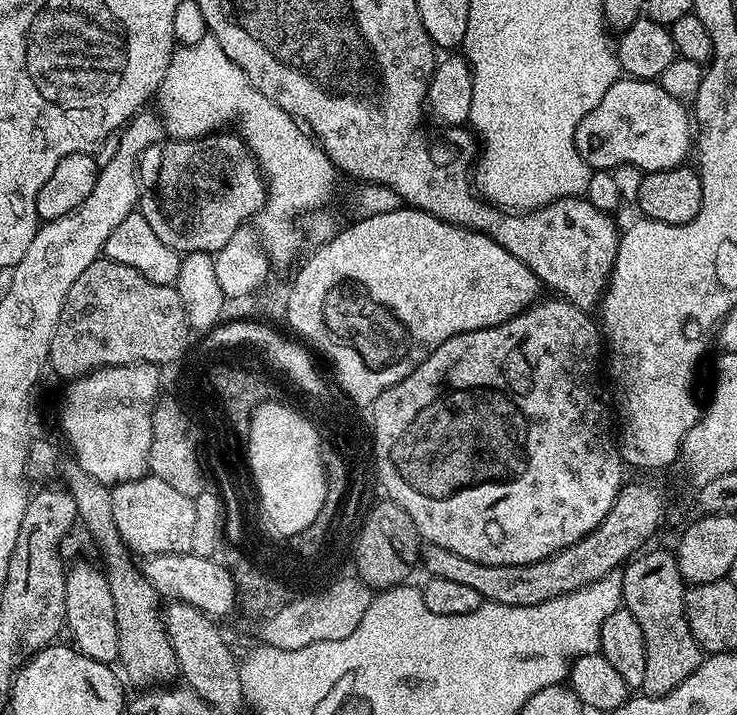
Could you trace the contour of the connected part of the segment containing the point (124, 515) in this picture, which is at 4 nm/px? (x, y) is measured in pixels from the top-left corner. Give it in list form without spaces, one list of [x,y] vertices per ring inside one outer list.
[[[146,474],[137,480],[122,482],[115,485],[111,491],[114,521],[118,528],[118,534],[121,535],[123,543],[133,553],[137,552],[137,557],[191,552],[192,543],[194,542],[194,506],[196,505],[193,497],[182,494],[179,490],[174,490],[174,486],[169,486],[168,483],[162,482],[162,478],[151,474]]]

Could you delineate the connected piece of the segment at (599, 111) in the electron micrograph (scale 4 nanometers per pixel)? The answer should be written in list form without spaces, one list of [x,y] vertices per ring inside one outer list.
[[[621,78],[602,94],[602,102],[590,110],[578,122],[574,130],[574,142],[578,146],[578,154],[593,170],[611,170],[617,168],[619,164],[633,164],[641,172],[661,172],[662,169],[670,170],[671,168],[681,167],[684,160],[694,148],[694,120],[686,109],[685,101],[678,98],[670,98],[666,90],[656,80],[638,80],[635,78]]]

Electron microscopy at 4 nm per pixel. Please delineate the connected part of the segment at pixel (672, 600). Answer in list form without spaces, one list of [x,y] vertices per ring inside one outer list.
[[[671,551],[648,552],[637,555],[622,568],[622,604],[634,614],[638,626],[642,626],[642,638],[646,638],[646,671],[642,677],[642,692],[645,696],[665,696],[674,690],[674,686],[682,686],[694,670],[705,658],[705,651],[694,638],[690,630],[690,622],[686,614],[684,594],[686,585],[682,574],[678,570],[678,562]]]

